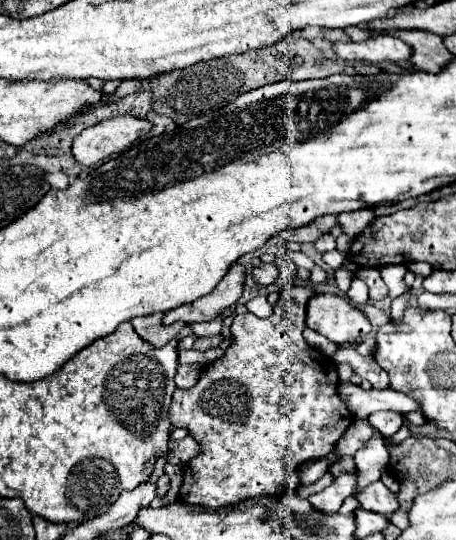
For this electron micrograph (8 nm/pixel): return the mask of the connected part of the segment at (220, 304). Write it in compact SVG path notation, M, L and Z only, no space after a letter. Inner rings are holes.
M234 263L230 271L222 277L222 281L214 287L212 293L182 307L176 307L174 311L166 311L162 323L172 325L176 321L184 321L184 323L212 321L214 317L220 315L220 311L232 307L240 299L242 285L244 285L244 267Z

